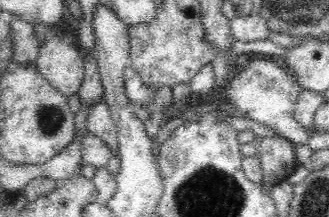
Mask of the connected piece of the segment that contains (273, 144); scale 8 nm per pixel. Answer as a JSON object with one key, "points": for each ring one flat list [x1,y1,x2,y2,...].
{"points":[[270,137,270,139,254,139,254,157,262,165,262,191,272,197,272,189,288,181,298,169,296,145,286,137]]}

